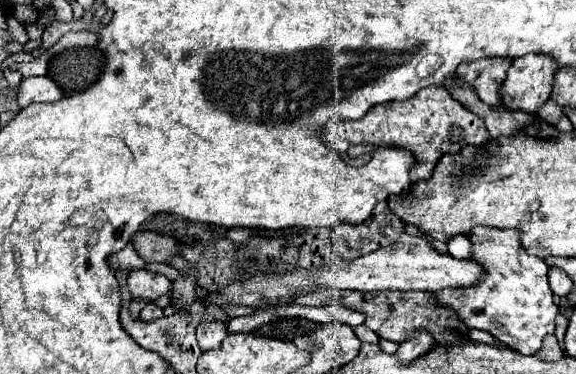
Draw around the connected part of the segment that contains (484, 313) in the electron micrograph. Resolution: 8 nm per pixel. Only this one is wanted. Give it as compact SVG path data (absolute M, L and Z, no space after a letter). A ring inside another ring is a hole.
M477 226L469 240L473 242L471 258L485 268L481 284L441 290L439 294L435 292L435 298L441 304L457 308L461 320L465 320L469 328L485 330L521 354L535 354L543 346L543 338L555 332L555 316L559 312L549 288L547 264L541 258L525 254L519 246L517 230Z

